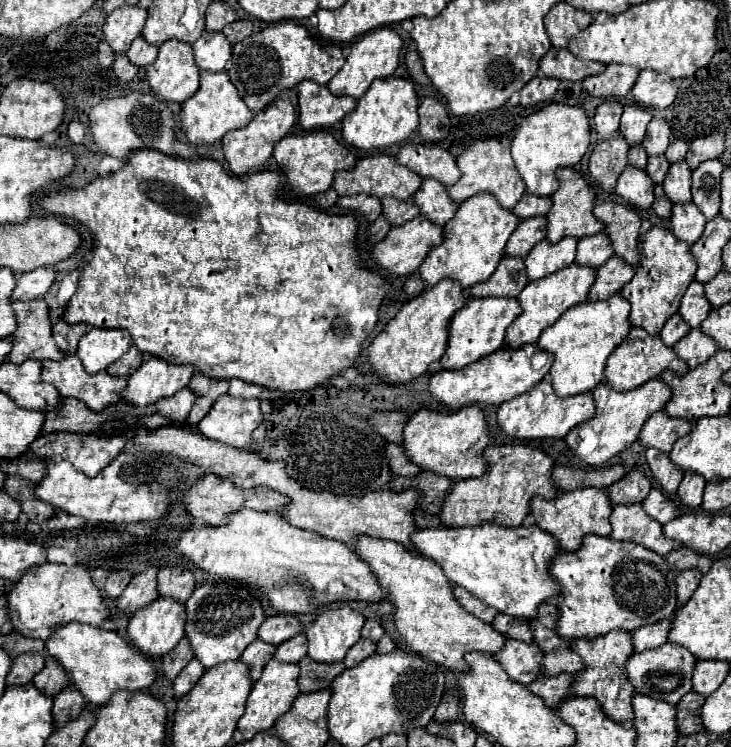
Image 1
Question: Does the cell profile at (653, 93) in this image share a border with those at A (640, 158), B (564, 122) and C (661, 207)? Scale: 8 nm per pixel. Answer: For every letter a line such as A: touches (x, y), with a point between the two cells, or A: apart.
A: apart
B: apart
C: apart

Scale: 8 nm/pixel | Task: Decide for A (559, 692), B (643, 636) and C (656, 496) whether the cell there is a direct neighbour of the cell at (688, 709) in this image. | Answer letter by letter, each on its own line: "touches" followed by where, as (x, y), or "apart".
A: apart
B: apart
C: apart

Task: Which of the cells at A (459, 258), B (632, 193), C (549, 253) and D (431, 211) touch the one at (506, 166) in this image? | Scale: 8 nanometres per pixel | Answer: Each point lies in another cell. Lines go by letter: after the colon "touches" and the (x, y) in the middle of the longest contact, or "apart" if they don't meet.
A: touches (492, 195)
B: apart
C: apart
D: touches (451, 197)

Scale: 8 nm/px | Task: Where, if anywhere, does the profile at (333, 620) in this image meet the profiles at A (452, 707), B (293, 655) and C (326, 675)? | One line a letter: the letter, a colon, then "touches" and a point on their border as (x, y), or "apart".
A: apart
B: touches (306, 642)
C: touches (322, 662)

